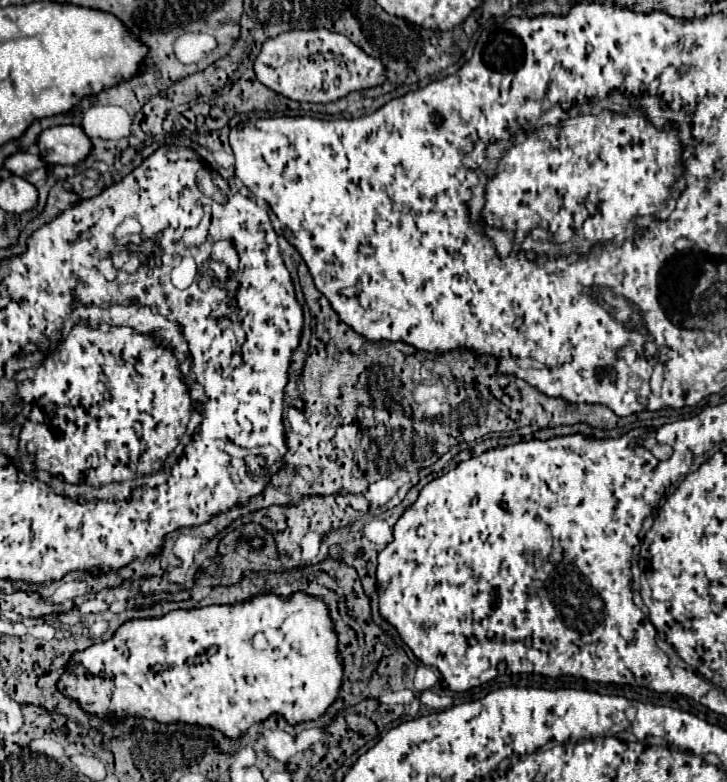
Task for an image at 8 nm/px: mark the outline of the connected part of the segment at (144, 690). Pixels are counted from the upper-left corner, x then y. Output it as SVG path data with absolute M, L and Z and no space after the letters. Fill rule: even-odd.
M295 592L291 596L257 594L257 596L251 596L251 598L247 598L243 602L235 602L235 604L211 604L211 606L191 608L191 610L171 610L169 614L165 614L161 618L127 620L117 628L113 638L109 638L101 644L93 644L87 650L73 652L73 658L69 660L69 664L65 664L65 672L57 680L57 690L65 698L75 700L83 712L105 718L105 720L125 722L133 716L141 716L141 718L149 718L149 720L155 720L161 724L173 724L173 722L197 724L197 726L215 728L221 734L225 734L227 738L235 740L235 738L241 738L249 730L251 724L265 722L271 714L283 714L283 718L293 726L321 718L327 712L327 708L337 700L341 684L343 684L343 658L339 654L337 642L339 640L337 640L337 632L333 628L333 620L331 620L329 610L321 598L309 596L305 592Z

